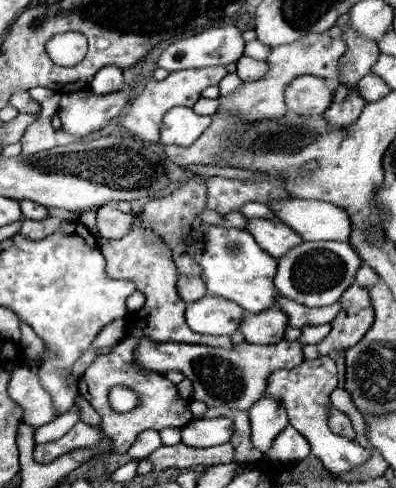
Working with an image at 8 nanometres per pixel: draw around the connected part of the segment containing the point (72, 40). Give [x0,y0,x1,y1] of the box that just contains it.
[46,31,86,67]

